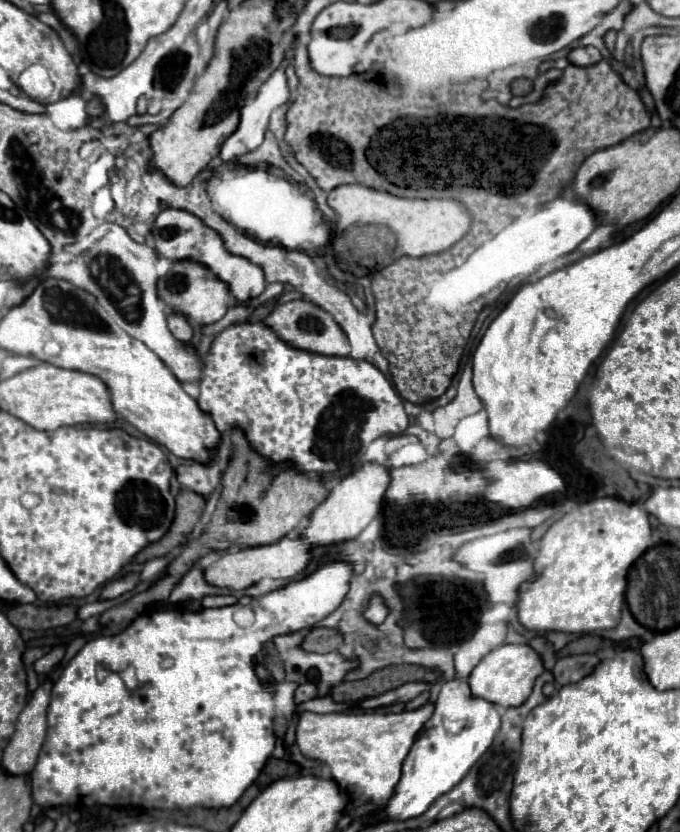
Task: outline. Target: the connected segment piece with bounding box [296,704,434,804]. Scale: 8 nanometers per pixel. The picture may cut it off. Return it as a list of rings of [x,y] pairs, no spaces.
[[[426,704],[414,712],[400,714],[304,712],[298,720],[296,744],[308,758],[326,762],[332,768],[332,778],[336,778],[338,782],[360,782],[362,792],[374,794],[374,798],[370,800],[382,804],[394,796],[394,786],[398,784],[402,774],[402,762],[408,756],[424,722],[432,716],[432,710],[434,706]]]

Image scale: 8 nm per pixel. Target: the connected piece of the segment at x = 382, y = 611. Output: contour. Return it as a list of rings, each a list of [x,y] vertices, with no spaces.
[[[372,598],[370,602],[370,608],[366,612],[366,618],[372,622],[372,624],[380,624],[384,618],[386,618],[386,606],[382,602],[382,598]]]

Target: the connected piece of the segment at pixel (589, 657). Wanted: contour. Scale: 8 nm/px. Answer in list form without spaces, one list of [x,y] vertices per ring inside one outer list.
[[[582,654],[582,656],[564,656],[556,660],[556,666],[552,668],[556,684],[564,686],[570,682],[582,680],[596,664],[600,662],[598,656],[594,654]]]

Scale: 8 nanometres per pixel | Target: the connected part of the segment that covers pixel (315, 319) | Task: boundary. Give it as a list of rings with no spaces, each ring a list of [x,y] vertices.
[[[292,300],[292,302],[280,304],[264,320],[264,324],[268,324],[290,346],[310,350],[316,354],[326,354],[326,356],[348,356],[350,354],[350,342],[348,342],[344,330],[334,322],[334,318],[328,312],[324,312],[320,306],[316,306],[308,300]]]

